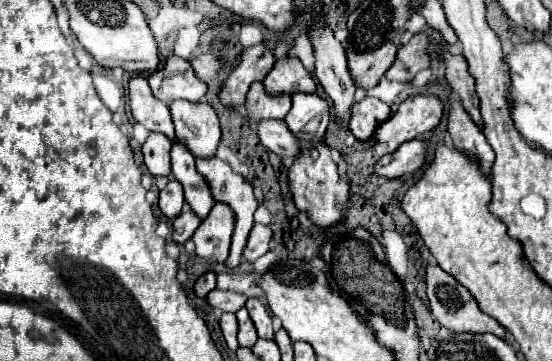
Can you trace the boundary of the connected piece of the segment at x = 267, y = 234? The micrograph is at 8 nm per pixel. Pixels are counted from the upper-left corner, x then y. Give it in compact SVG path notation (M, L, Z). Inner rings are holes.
M254 224L252 232L250 232L250 238L248 238L248 244L244 248L244 258L248 262L254 262L256 258L260 258L262 254L268 252L268 244L270 244L270 238L272 238L272 230L264 224Z

